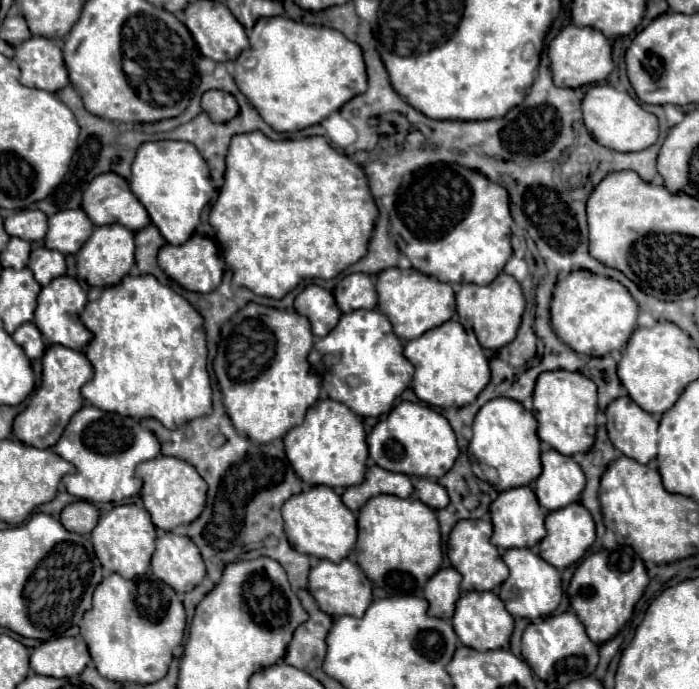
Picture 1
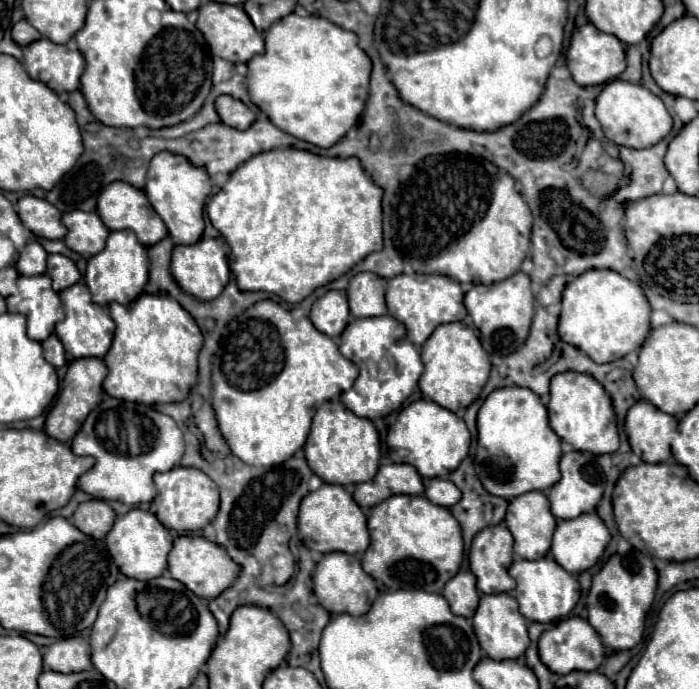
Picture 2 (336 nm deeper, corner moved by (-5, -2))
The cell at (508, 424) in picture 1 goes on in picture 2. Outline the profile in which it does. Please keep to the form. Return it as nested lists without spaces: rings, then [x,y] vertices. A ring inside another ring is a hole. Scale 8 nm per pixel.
[[[517,385],[495,389],[477,413],[477,431],[477,477],[491,495],[511,499],[559,481],[561,439],[549,427],[547,407],[531,389]]]

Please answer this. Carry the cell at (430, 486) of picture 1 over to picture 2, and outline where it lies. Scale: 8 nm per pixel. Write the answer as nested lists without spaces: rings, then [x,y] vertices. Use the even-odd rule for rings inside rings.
[[[427,479],[425,497],[441,507],[451,507],[461,499],[461,491],[449,479]]]

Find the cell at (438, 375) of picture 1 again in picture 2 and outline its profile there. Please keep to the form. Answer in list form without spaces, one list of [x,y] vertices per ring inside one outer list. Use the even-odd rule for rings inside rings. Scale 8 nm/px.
[[[465,323],[439,325],[431,333],[427,343],[423,343],[421,359],[425,365],[423,375],[419,379],[421,391],[431,401],[439,403],[441,407],[445,407],[449,411],[459,411],[459,409],[465,409],[467,405],[471,405],[479,397],[483,385],[489,379],[489,371],[491,371],[487,351],[481,347],[481,341],[475,335],[475,331],[471,327],[467,327]]]

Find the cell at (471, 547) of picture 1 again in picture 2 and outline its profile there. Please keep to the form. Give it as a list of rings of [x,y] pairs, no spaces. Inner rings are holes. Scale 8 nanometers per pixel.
[[[503,523],[485,527],[475,535],[469,549],[469,563],[481,593],[507,593],[515,589],[515,579],[509,575],[513,535]]]

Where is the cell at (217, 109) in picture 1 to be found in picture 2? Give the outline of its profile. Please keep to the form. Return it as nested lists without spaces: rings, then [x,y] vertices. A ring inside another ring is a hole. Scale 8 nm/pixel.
[[[221,95],[215,101],[215,109],[221,117],[221,121],[233,129],[247,129],[255,121],[255,113],[245,107],[239,99],[233,99],[231,95]]]

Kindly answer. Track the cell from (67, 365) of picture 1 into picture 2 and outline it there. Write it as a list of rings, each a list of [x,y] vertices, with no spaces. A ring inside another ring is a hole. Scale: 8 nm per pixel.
[[[87,357],[87,359],[75,359],[73,363],[69,363],[69,369],[67,369],[67,375],[63,379],[63,387],[61,387],[61,393],[55,401],[55,405],[51,407],[49,415],[47,415],[47,421],[45,421],[45,431],[67,443],[73,439],[73,435],[79,431],[79,427],[83,425],[85,417],[101,403],[101,395],[103,395],[103,389],[101,389],[101,383],[107,375],[107,367],[101,359],[93,359],[93,357]]]

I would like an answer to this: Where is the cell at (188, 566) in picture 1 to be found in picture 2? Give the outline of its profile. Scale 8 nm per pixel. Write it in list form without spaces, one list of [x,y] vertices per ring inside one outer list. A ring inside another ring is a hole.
[[[197,535],[177,537],[169,555],[169,575],[173,579],[179,579],[187,589],[195,591],[195,595],[207,601],[219,597],[227,587],[231,587],[233,581],[239,577],[239,571],[241,565],[235,563],[221,545]]]

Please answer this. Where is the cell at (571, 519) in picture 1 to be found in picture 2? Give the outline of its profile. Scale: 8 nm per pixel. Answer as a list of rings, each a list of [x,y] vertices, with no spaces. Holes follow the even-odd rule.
[[[587,513],[587,515],[579,515],[575,519],[567,519],[567,521],[559,521],[555,533],[553,533],[553,559],[569,573],[581,573],[587,571],[591,567],[597,565],[597,561],[603,557],[605,547],[611,541],[611,533],[605,527],[605,523],[599,519],[597,513]]]

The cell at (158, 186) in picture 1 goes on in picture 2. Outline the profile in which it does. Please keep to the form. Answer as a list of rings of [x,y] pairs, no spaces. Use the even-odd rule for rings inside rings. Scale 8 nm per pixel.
[[[167,151],[157,153],[147,171],[147,185],[145,185],[145,195],[153,209],[159,213],[163,223],[169,229],[169,235],[175,245],[191,245],[197,243],[203,235],[203,205],[207,195],[211,193],[211,179],[203,167],[195,167],[187,163],[185,157],[173,155]]]

